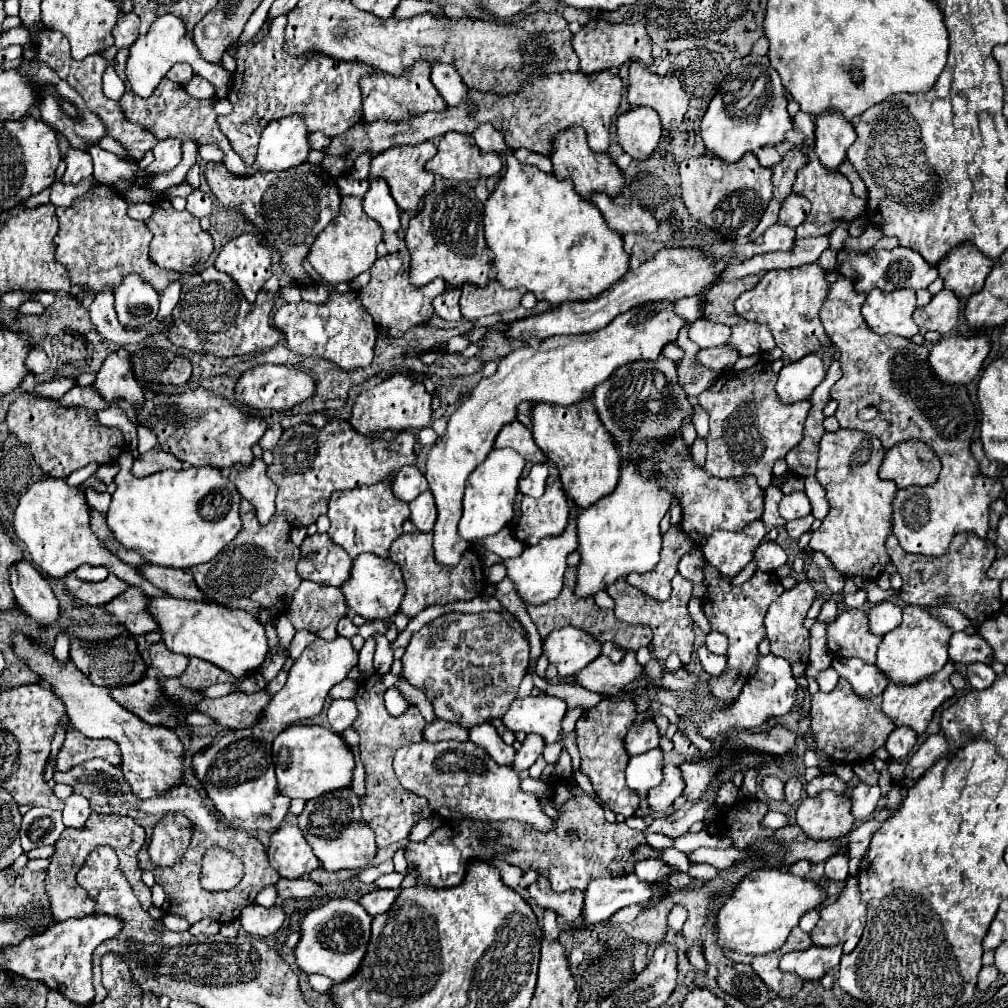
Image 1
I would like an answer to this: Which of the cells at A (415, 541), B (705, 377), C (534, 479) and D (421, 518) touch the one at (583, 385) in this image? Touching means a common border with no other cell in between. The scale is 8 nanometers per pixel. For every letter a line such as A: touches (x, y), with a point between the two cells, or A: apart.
A: touches (434, 555)
B: touches (678, 332)
C: apart
D: touches (435, 507)

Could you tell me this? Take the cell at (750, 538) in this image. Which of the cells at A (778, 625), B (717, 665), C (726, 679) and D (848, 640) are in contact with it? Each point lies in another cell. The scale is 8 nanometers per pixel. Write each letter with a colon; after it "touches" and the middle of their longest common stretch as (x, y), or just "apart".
A: apart
B: apart
C: touches (716, 571)
D: apart

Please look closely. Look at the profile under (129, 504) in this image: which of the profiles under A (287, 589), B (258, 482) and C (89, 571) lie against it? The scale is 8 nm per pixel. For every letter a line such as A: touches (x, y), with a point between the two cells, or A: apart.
A: touches (229, 542)
B: touches (235, 487)
C: apart

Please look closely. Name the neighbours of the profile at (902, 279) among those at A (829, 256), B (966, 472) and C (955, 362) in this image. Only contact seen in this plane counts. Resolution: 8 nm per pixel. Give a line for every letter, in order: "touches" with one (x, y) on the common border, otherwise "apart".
A: touches (837, 260)
B: touches (854, 283)
C: apart

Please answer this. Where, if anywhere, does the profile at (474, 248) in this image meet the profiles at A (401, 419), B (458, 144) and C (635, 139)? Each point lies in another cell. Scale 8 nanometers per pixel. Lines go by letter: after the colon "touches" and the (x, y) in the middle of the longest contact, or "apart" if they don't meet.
A: apart
B: touches (453, 179)
C: apart

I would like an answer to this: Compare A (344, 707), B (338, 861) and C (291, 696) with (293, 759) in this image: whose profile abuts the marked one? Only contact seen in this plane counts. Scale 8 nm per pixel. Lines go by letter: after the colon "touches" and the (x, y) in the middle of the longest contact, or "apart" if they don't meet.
A: touches (334, 731)
B: touches (328, 791)
C: touches (274, 765)

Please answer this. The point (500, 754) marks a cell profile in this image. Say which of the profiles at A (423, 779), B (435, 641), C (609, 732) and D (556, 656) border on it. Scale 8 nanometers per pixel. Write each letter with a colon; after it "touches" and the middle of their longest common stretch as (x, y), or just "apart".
A: touches (488, 754)
B: touches (479, 724)
C: apart
D: apart

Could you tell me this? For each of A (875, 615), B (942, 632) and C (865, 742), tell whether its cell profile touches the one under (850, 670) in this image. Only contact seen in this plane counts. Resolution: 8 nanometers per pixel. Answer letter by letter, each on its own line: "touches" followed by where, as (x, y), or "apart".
A: apart
B: touches (882, 673)
C: touches (857, 695)

